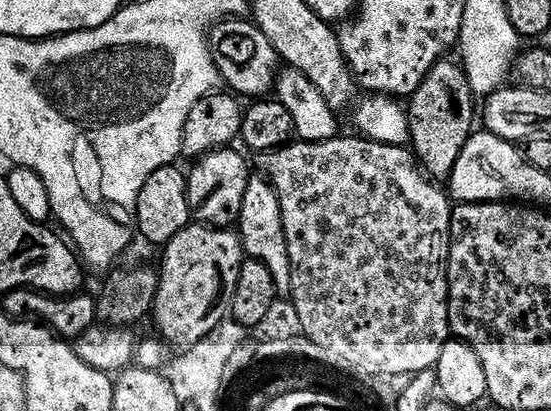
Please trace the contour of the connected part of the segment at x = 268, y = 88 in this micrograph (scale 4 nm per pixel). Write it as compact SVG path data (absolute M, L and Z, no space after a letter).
M231 18L216 23L208 31L206 49L214 62L218 77L225 80L230 91L236 95L249 96L248 98L261 98L272 91L281 59L258 26L250 21L239 21L243 20Z

